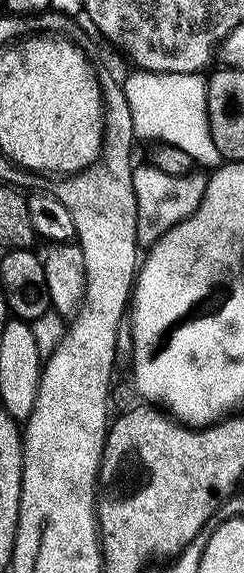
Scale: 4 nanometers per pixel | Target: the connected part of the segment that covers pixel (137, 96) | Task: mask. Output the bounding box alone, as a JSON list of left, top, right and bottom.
[123,73,222,168]

